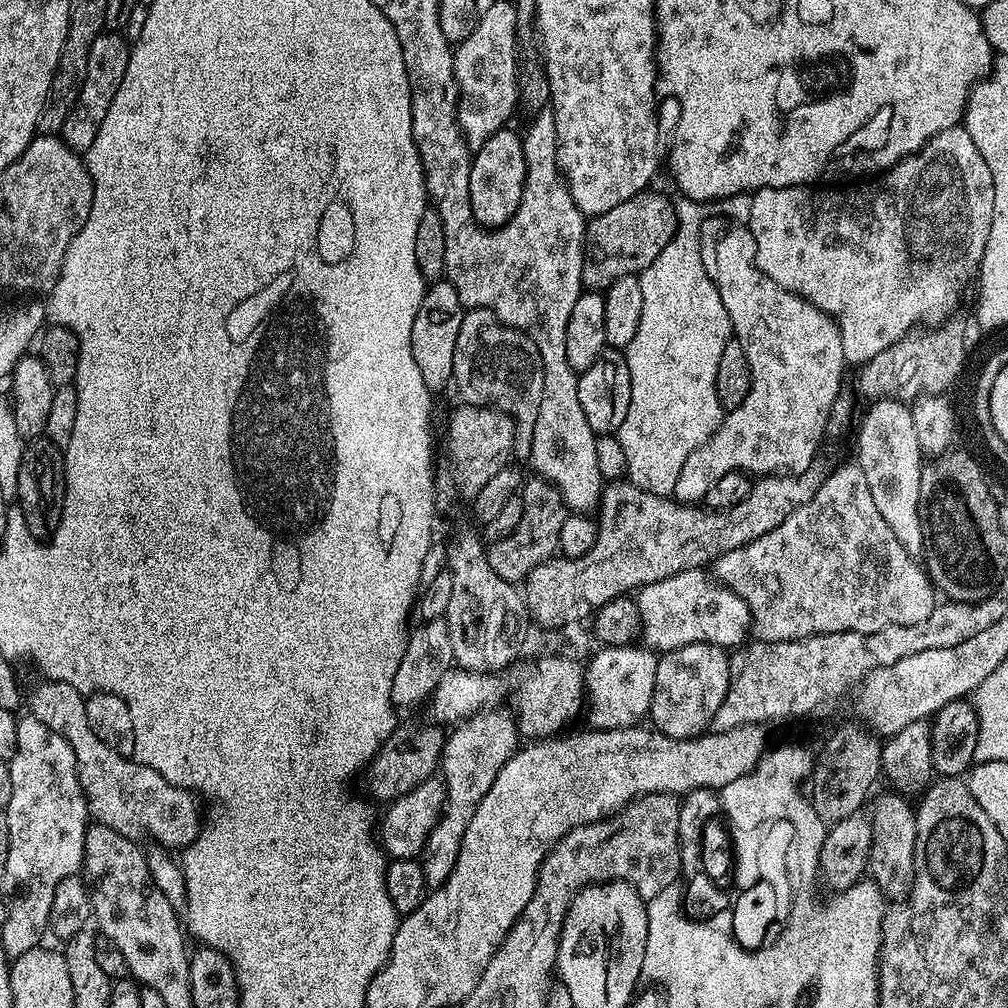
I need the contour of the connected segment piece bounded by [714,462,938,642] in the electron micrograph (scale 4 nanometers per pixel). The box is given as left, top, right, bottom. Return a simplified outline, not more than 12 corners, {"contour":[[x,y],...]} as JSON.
{"contour":[[833,467],[714,561],[756,640],[926,622],[938,592]]}

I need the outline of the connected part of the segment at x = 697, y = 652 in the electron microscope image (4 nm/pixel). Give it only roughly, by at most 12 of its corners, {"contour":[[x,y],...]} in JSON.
{"contour":[[694,642],[656,661],[656,731],[709,731],[730,656]]}

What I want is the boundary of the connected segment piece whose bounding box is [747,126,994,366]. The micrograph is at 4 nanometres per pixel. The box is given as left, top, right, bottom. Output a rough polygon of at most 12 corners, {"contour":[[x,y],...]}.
{"contour":[[962,126],[868,192],[757,188],[756,265],[863,366],[977,279]]}

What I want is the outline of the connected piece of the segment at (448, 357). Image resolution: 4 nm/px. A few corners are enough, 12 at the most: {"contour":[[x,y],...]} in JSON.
{"contour":[[451,280],[425,287],[410,346],[428,391],[453,383],[465,311]]}

